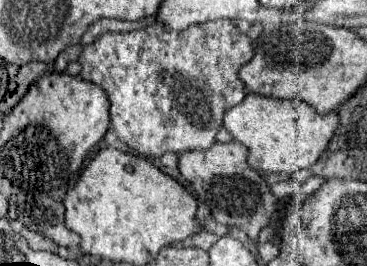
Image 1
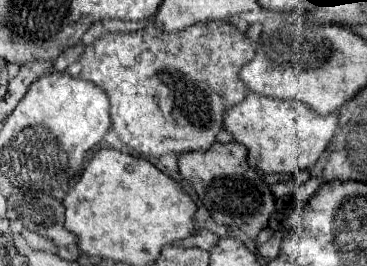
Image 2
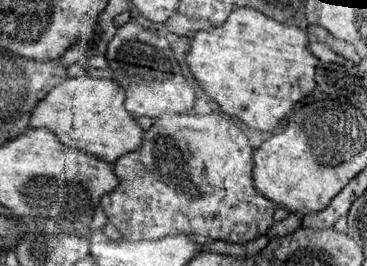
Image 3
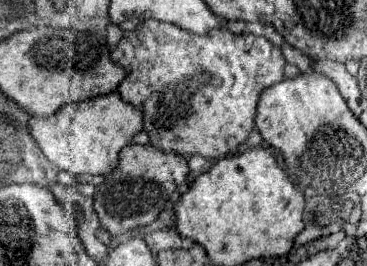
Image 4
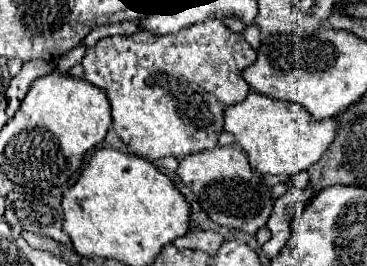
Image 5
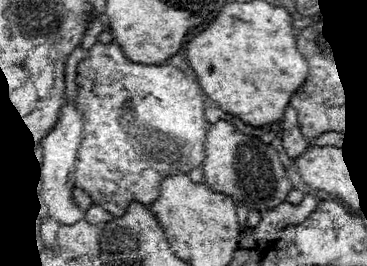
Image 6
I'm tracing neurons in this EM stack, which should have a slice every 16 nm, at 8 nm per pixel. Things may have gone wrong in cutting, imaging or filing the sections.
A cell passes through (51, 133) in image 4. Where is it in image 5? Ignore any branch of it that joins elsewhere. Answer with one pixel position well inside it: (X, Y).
(280, 138)

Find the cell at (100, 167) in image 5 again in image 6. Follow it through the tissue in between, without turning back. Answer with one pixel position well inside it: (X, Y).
(248, 60)

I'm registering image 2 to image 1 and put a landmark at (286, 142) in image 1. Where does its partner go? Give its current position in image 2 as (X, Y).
(286, 142)

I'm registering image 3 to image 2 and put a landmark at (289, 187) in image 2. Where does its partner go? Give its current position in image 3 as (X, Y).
(88, 63)

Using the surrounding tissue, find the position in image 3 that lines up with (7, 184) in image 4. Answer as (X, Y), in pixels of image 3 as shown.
(19, 54)

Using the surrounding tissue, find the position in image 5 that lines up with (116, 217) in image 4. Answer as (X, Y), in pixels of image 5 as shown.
(250, 217)

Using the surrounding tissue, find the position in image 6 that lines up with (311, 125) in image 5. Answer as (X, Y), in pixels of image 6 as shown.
(193, 260)

